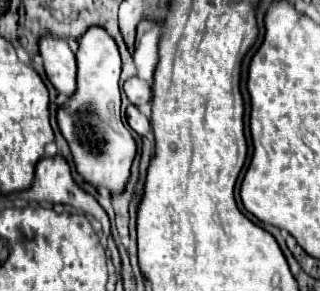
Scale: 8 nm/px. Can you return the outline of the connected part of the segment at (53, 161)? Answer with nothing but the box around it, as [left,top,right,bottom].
[19,156,110,235]

